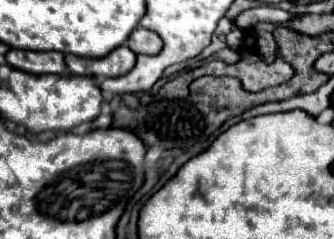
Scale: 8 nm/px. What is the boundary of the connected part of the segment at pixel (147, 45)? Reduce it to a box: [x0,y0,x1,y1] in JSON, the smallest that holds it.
[127,26,163,54]

